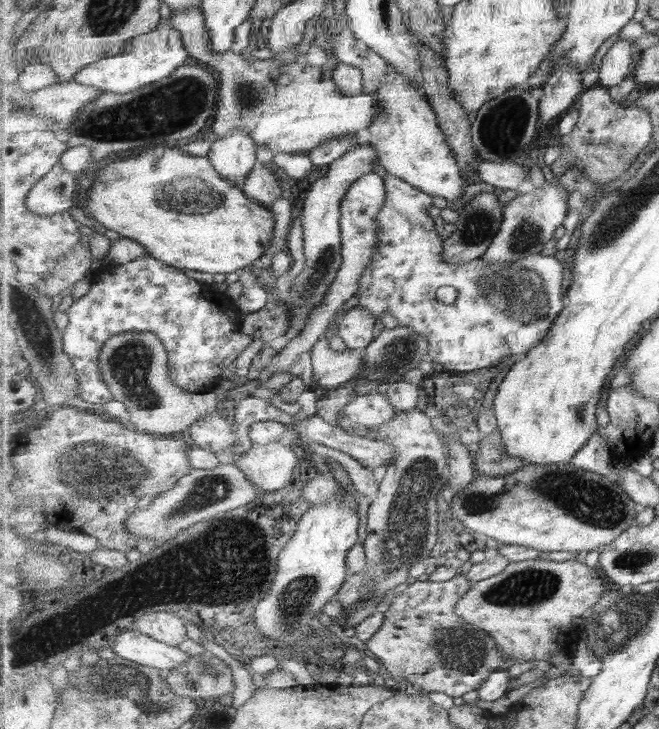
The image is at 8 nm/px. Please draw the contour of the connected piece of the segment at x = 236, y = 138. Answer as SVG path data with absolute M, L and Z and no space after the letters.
M239 127L224 138L211 142L208 157L227 181L241 186L249 173L257 167L256 141L249 129Z

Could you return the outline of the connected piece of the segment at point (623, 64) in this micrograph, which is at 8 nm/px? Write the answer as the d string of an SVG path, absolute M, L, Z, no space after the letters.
M618 39L602 58L596 85L605 87L617 86L629 74L633 76L631 64L638 61L641 51L631 41Z

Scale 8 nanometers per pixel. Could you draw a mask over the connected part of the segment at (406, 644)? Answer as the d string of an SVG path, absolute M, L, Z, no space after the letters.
M460 572L449 581L435 582L429 578L402 587L390 600L390 608L384 613L385 622L381 630L365 642L366 647L391 675L395 678L402 676L423 693L443 692L452 698L459 698L467 692L476 691L503 664L504 658L493 636L483 630L476 630L461 615L457 615L457 604L473 585L467 575Z

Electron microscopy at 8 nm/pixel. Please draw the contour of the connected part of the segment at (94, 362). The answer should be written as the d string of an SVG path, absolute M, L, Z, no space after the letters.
M149 254L133 262L115 265L105 263L100 265L100 271L95 273L91 290L85 296L76 299L66 311L69 323L64 332L64 350L69 354L78 379L80 398L91 404L103 405L114 400L109 386L104 382L99 369L101 350L107 340L123 332L153 332L163 342L169 352L169 369L172 382L183 390L196 393L207 393L212 390L221 374L236 363L236 359L253 342L251 336L239 330L237 318L229 314L229 298L226 295L213 294L205 286L205 282L189 278L189 272L165 264Z

